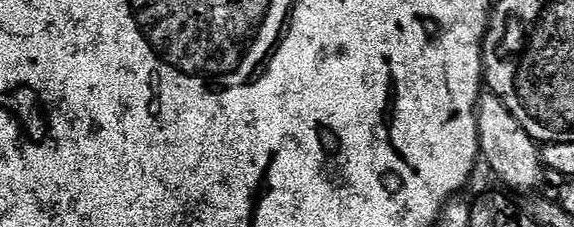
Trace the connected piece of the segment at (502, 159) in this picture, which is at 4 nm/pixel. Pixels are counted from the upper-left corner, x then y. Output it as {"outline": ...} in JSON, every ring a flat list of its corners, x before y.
{"outline":[[492,95,482,96,477,102,477,133,481,137,480,156,489,164,489,169,506,185,504,188,518,189,521,195,532,194,541,184,543,166,538,142,507,111,500,99]]}

